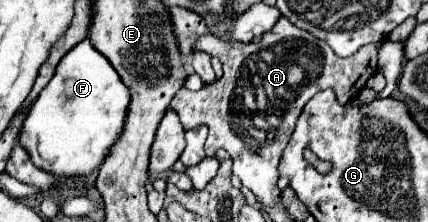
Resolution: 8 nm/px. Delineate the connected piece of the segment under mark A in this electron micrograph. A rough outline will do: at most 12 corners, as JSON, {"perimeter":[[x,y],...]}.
{"perimeter":[[282,17],[260,41],[226,43],[224,75],[178,91],[206,155],[276,205],[276,167],[304,105],[340,103],[376,71]]}

